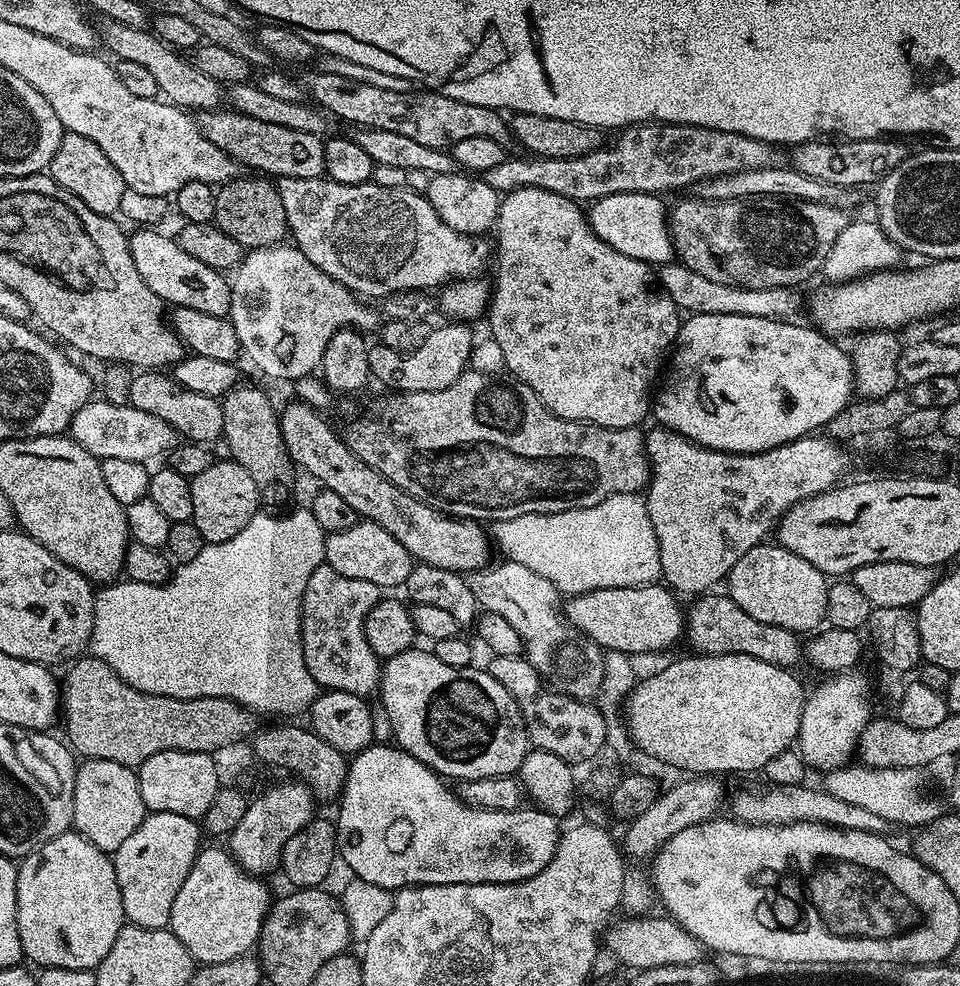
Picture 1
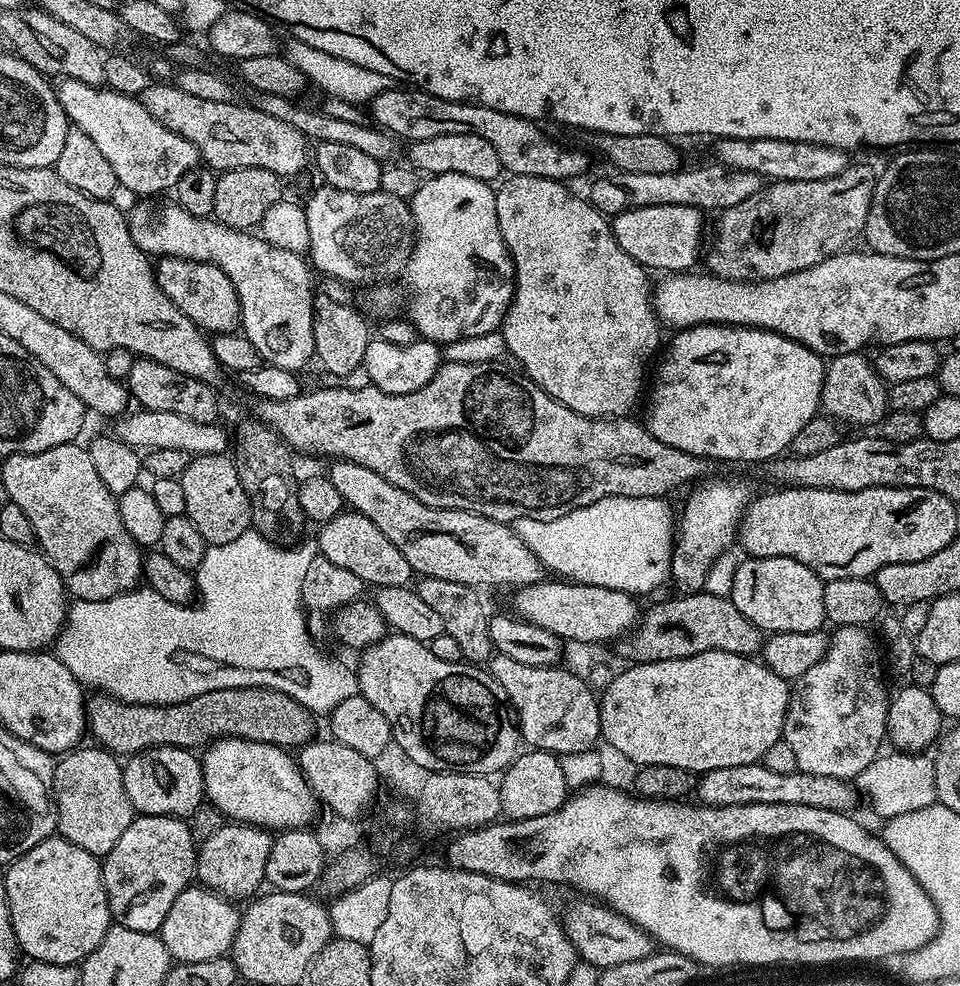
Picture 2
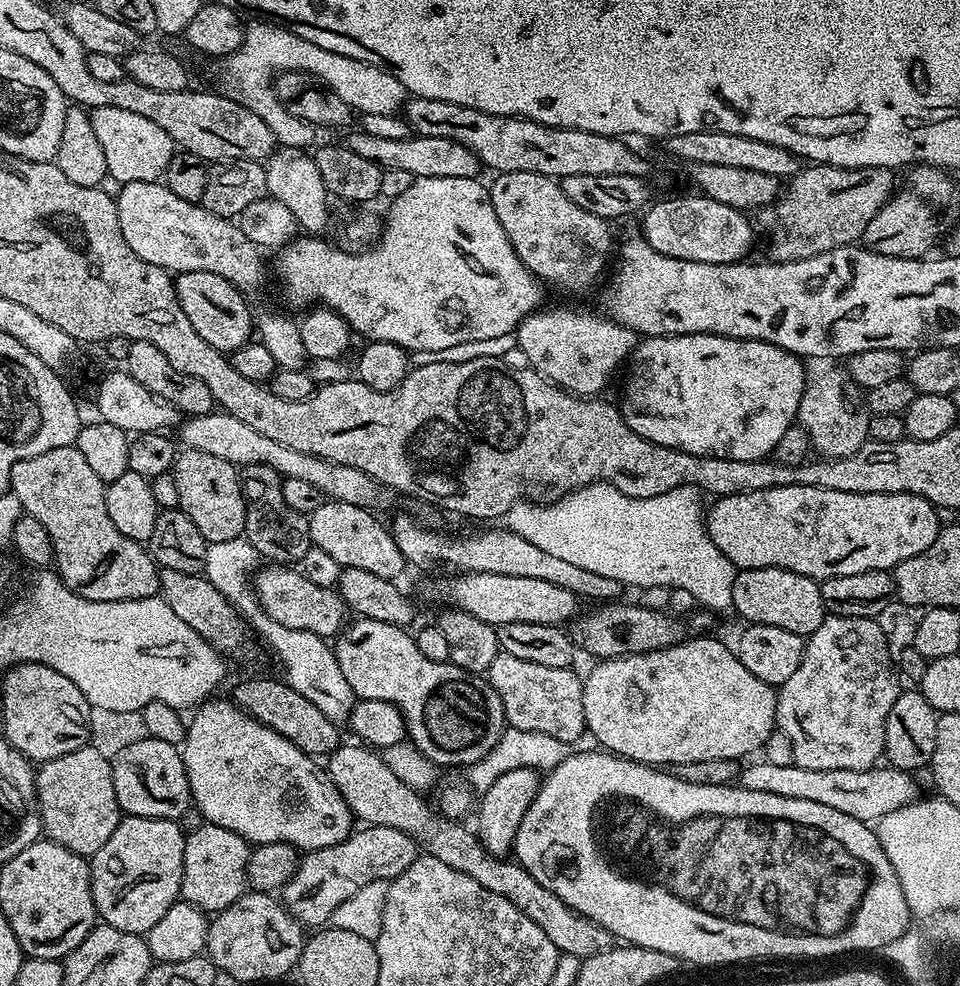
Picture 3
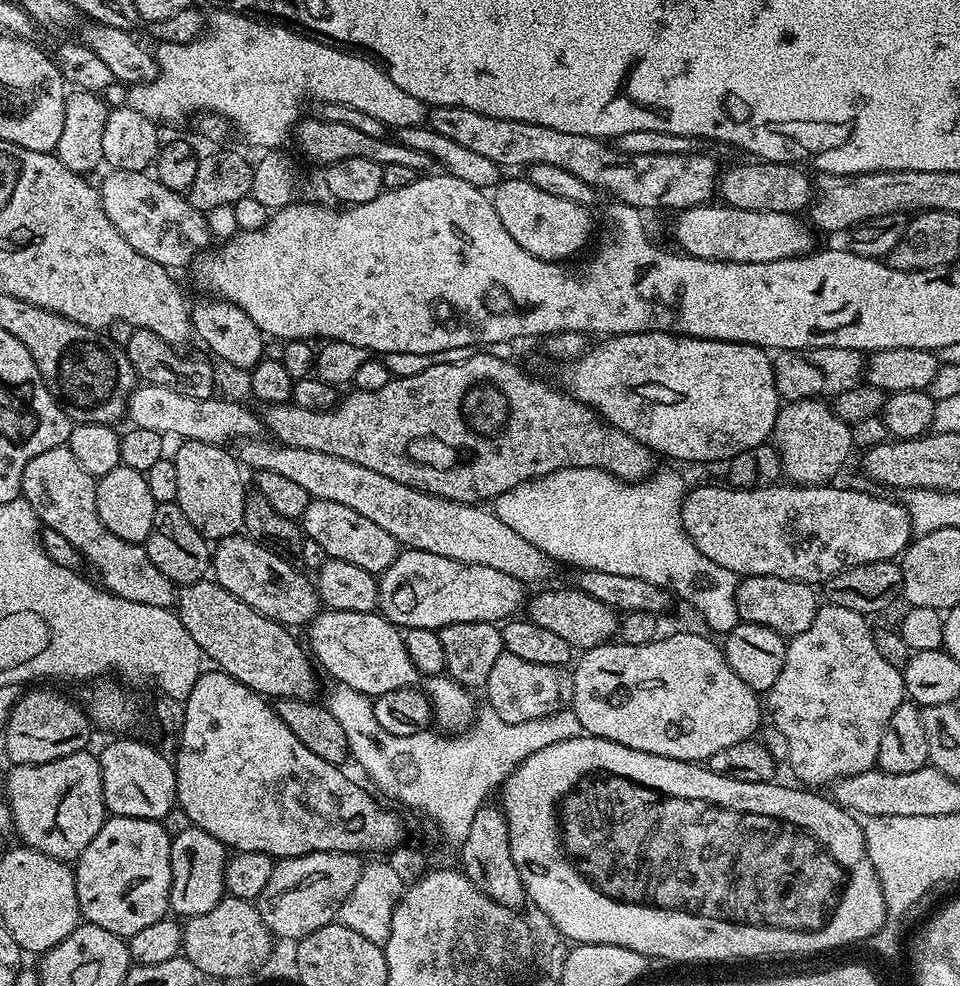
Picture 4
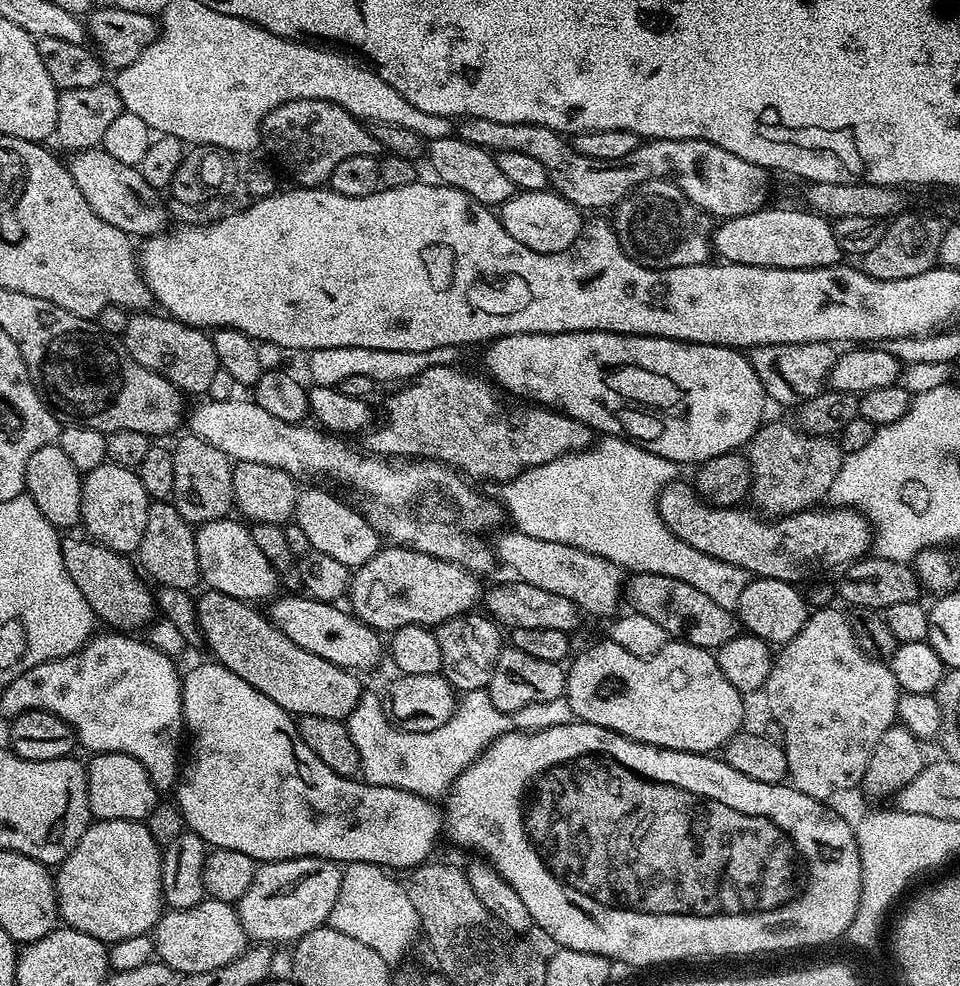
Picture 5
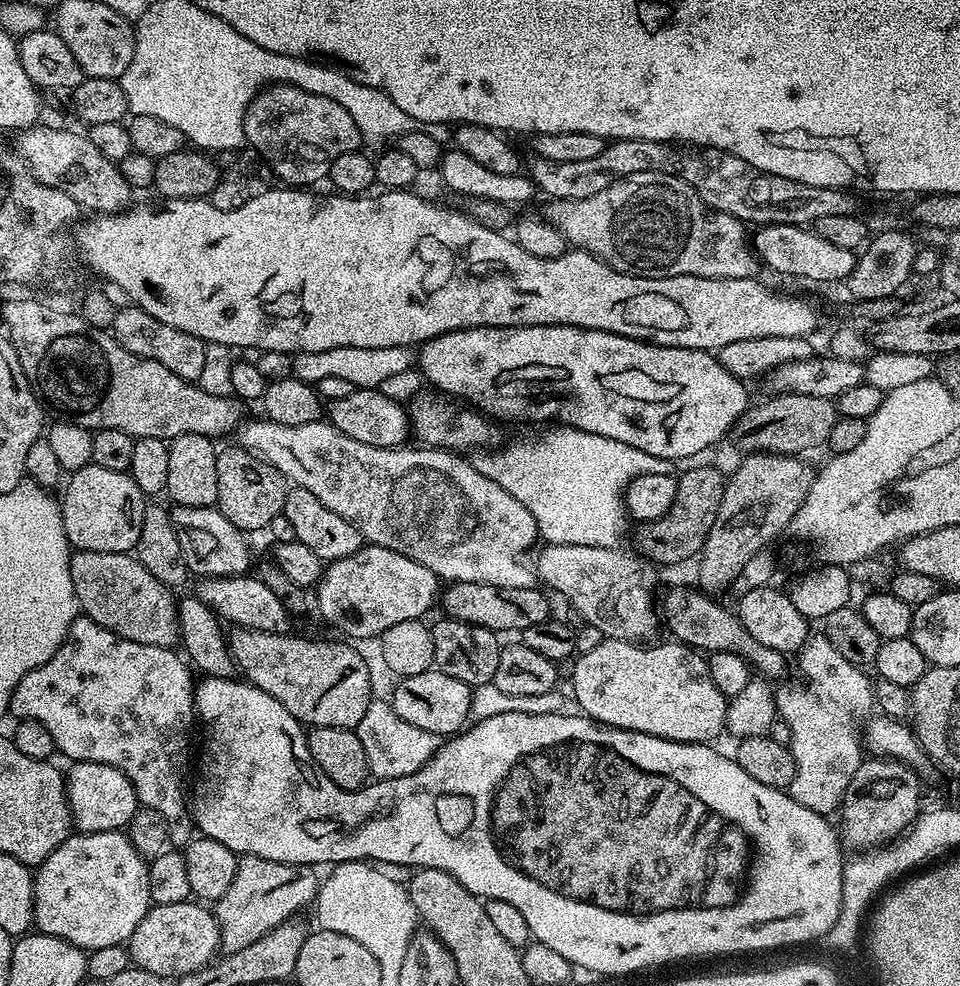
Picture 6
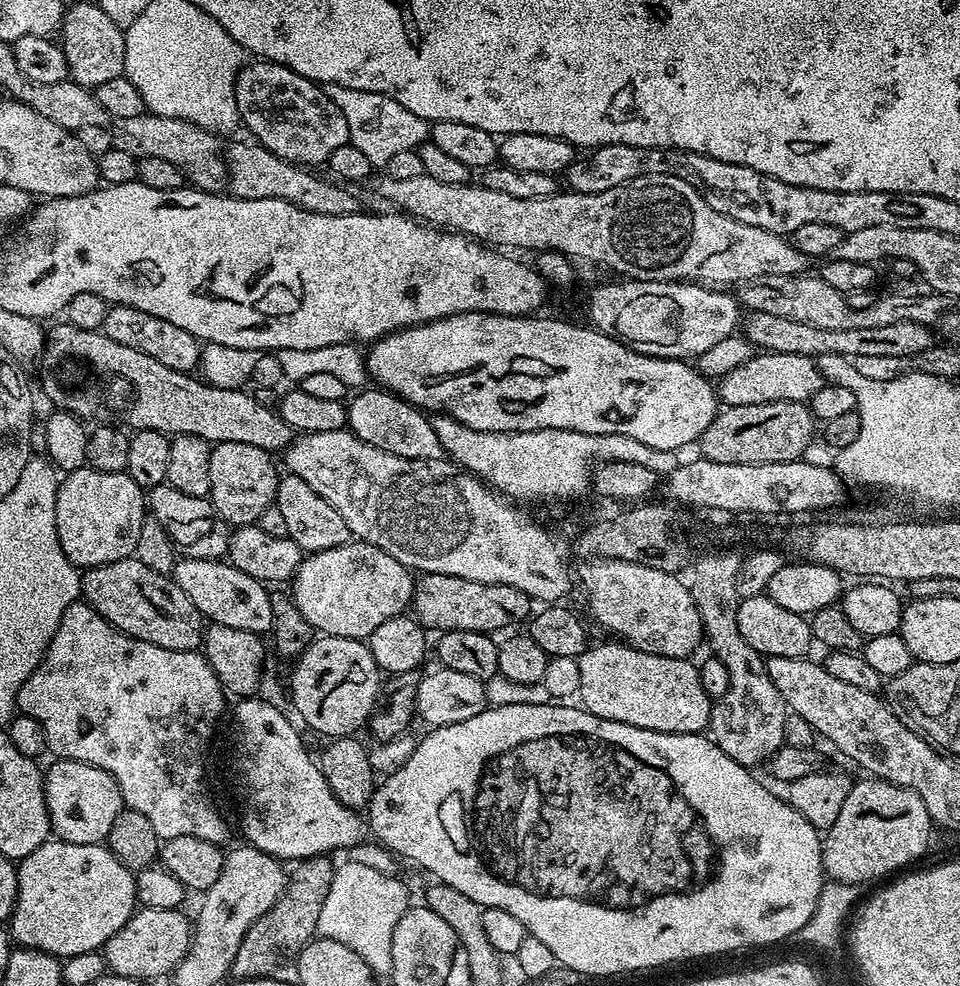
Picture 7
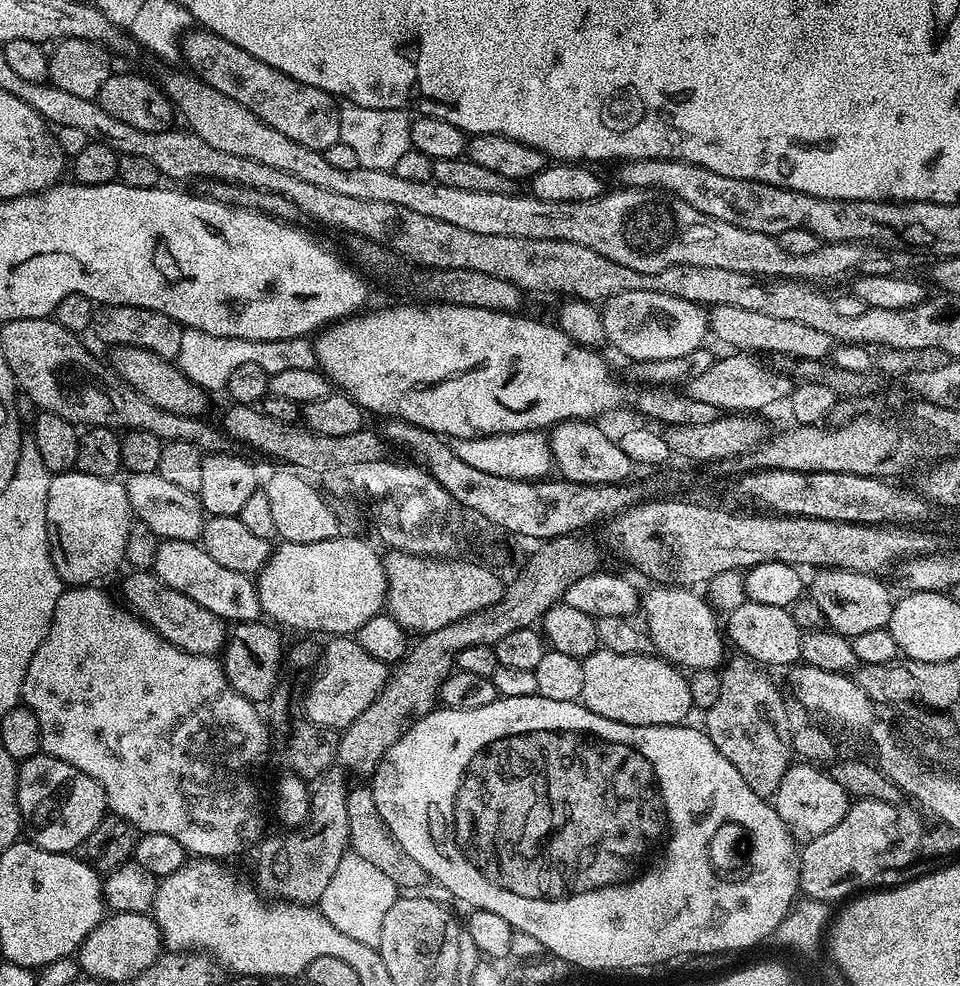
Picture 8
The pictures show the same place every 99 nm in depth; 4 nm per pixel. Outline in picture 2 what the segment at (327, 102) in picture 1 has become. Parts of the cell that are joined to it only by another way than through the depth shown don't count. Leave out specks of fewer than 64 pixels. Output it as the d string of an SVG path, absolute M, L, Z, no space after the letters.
M394 86L370 101L371 108L370 116L375 127L392 133L393 137L401 141L438 138L438 134L478 134L478 138L486 138L486 142L494 146L501 169L514 176L541 176L568 182L571 176L580 176L588 168L589 153L583 147L567 148L551 140L540 129L543 127L539 123L527 120L524 116L487 108L485 104L463 104L438 98L420 86Z

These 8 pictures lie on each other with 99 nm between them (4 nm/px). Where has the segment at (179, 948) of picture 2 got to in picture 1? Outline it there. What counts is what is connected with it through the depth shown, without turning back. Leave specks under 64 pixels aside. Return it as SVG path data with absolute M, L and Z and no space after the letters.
M201 847L182 890L178 890L178 898L174 898L168 928L197 965L230 962L230 958L249 955L259 945L264 919L274 903L264 883L261 877L241 868L227 847Z

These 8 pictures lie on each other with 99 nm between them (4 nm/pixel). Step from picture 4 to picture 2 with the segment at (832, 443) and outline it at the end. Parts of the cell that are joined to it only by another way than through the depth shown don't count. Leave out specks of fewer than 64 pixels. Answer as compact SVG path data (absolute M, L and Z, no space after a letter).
M863 351L847 352L841 356L831 357L824 370L824 385L820 407L823 415L839 420L841 425L874 424L879 425L889 411L889 385L877 372L875 363L864 357Z

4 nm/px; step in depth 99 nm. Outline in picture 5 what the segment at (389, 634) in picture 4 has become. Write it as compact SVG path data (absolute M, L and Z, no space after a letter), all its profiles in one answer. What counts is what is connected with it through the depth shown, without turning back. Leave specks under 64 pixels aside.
M280 594L267 605L266 615L275 628L290 638L290 642L302 646L302 650L310 650L310 654L326 658L326 662L334 662L334 666L349 670L374 667L380 660L380 652L382 656L381 633L352 615L351 611L344 609L343 612L336 607L340 606L326 600L314 600L307 594Z

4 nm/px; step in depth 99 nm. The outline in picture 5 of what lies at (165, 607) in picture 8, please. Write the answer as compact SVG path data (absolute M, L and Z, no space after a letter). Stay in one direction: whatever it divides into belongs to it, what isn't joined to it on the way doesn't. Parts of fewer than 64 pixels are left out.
M67 536L60 541L64 567L97 619L103 623L105 620L108 623L105 625L112 630L136 630L132 628L140 628L144 623L147 625L153 619L152 612L154 616L154 592L140 581L137 565L133 561L132 565L127 555L96 541L74 542Z

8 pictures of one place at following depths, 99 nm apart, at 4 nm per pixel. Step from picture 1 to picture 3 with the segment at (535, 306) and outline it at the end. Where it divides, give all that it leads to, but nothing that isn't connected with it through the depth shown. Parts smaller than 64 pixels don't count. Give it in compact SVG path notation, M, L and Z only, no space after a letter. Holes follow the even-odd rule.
M518 170L501 172L495 179L488 188L494 214L498 214L498 222L502 222L510 246L514 246L518 258L533 276L545 285L557 284L572 292L590 287L607 266L608 255L614 252L609 221L570 202L560 180L551 176ZM547 308L527 316L516 328L516 346L519 355L524 355L527 363L535 372L546 377L552 384L566 389L573 396L596 398L608 384L608 379L616 372L620 363L627 361L638 343L637 333L631 332L626 325L609 318L607 315L595 316L588 308Z

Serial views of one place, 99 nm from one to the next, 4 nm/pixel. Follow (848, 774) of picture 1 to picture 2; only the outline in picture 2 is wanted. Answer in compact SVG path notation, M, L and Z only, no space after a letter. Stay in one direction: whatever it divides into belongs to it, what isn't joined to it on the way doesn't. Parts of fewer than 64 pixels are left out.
M889 753L878 756L854 781L859 793L870 798L873 810L882 816L882 819L889 820L937 803L935 759L923 753Z

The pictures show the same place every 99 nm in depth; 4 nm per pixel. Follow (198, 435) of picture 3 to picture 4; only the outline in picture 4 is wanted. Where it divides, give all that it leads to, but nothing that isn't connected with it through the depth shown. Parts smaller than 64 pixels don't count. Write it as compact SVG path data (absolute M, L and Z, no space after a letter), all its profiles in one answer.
M253 438L245 440L239 445L238 459L245 469L252 468L253 473L257 472L273 472L274 474L282 474L282 478L290 478L298 486L302 486L302 490L306 490L308 497L314 500L325 500L326 502L338 502L342 506L350 506L350 510L362 514L362 518L370 518L370 522L375 522L377 526L382 526L382 530L386 530L386 534L390 534L395 538L397 545L403 546L405 549L417 548L423 552L430 554L442 554L442 558L454 558L458 562L466 562L467 564L477 564L478 566L491 566L493 570L502 570L502 574L510 574L510 578L518 578L525 586L532 586L539 580L548 580L552 576L552 568L554 561L542 550L538 550L538 546L530 546L530 542L526 542L526 538L514 534L514 530L510 530L510 526L506 526L506 522L502 522L502 518L498 518L495 511L489 510L487 507L477 506L474 504L463 504L462 502L454 502L447 500L441 496L432 496L429 492L422 492L419 488L411 488L402 482L394 482L394 478L386 478L386 474L378 474L375 470L366 470L366 466L358 466L358 462L346 462L346 458L334 458L334 454L318 454L318 450L302 450L301 448L285 448L279 442L273 442L268 438Z

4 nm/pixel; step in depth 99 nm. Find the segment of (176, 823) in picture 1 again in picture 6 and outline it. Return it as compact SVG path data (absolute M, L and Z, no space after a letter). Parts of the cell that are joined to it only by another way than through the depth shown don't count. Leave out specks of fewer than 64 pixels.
M127 831L81 832L68 835L35 869L34 914L32 919L39 931L48 936L62 938L85 950L102 946L127 945L128 939L138 930L138 922L146 918L152 907L152 887L148 877L148 864L131 842Z

